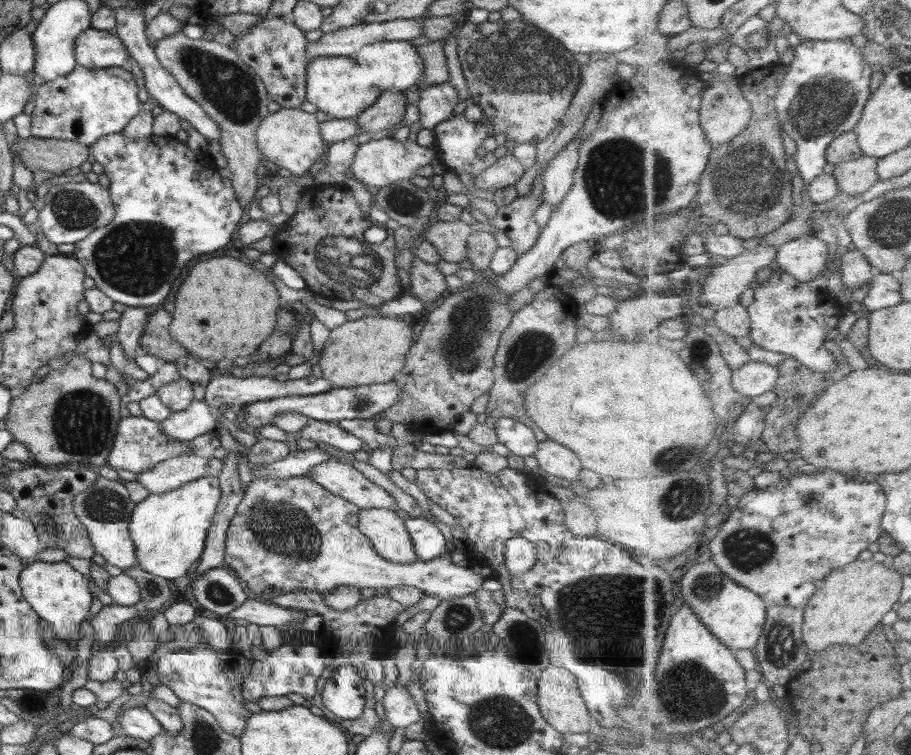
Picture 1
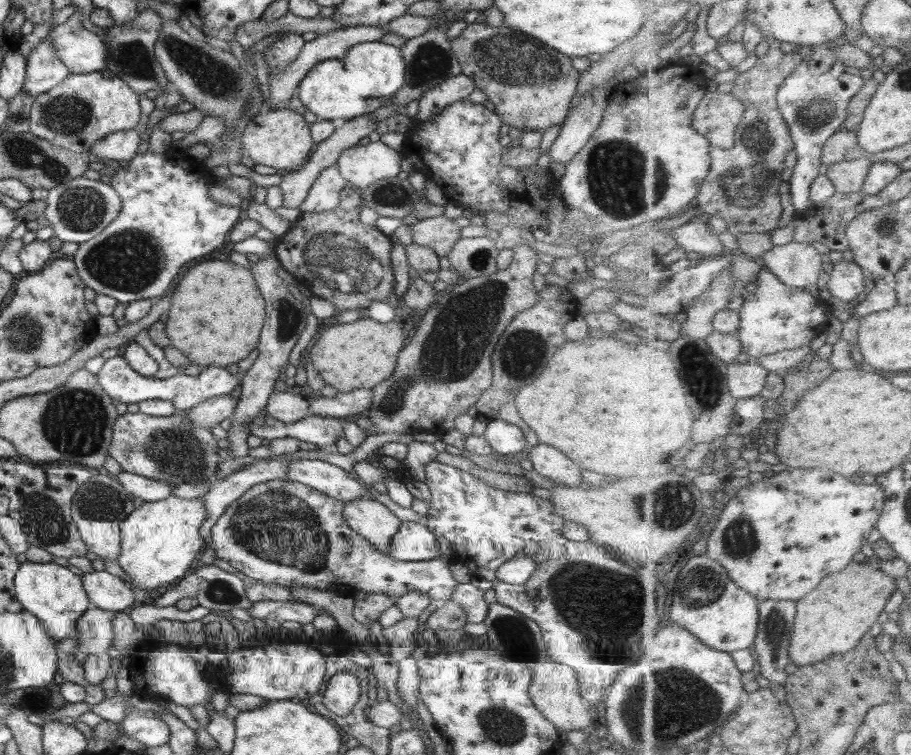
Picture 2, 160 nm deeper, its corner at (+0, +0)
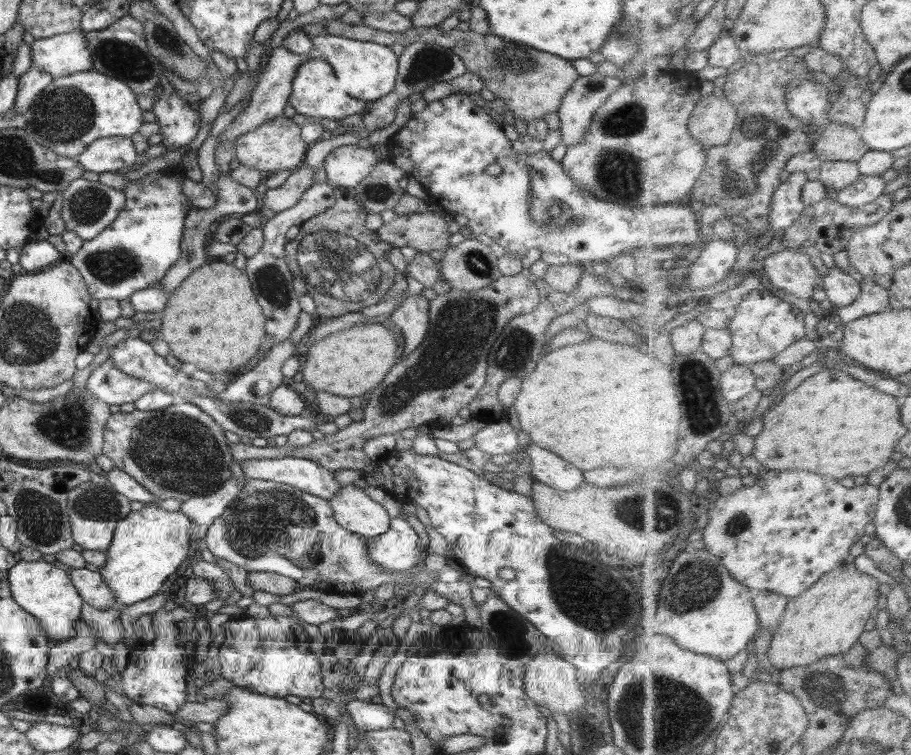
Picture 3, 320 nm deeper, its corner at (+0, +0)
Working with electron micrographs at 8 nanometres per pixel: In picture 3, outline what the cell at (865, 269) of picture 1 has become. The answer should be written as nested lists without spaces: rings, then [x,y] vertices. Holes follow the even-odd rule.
[[[837,267],[827,270],[823,276],[822,288],[834,309],[851,305],[862,293],[862,282],[857,282],[849,271],[845,272]]]

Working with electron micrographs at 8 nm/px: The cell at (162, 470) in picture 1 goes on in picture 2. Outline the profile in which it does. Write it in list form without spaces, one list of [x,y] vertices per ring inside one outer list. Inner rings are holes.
[[[121,471],[116,476],[117,482],[125,492],[132,494],[135,498],[141,498],[144,502],[161,501],[171,495],[173,488],[164,482],[143,478],[127,471]]]

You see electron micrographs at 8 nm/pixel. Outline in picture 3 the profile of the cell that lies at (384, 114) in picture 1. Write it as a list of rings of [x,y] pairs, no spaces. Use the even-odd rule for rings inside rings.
[[[302,162],[281,186],[267,189],[259,196],[260,206],[276,213],[293,206],[301,198],[303,191],[313,184],[312,173],[311,169]]]

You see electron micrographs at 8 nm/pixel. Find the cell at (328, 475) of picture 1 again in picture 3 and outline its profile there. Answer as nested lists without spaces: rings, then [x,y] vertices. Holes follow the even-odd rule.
[[[301,458],[241,460],[238,464],[247,479],[279,482],[323,500],[341,487],[331,470]]]

